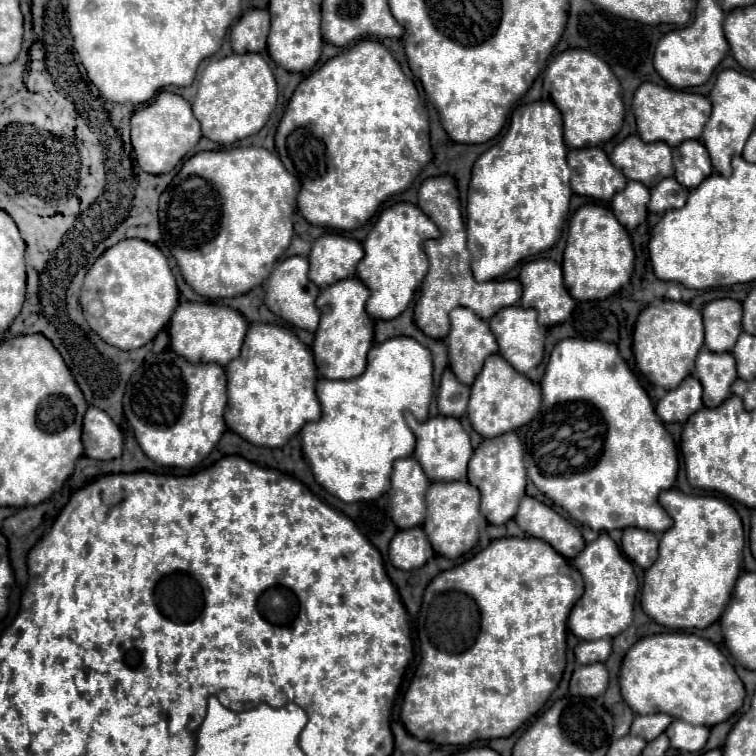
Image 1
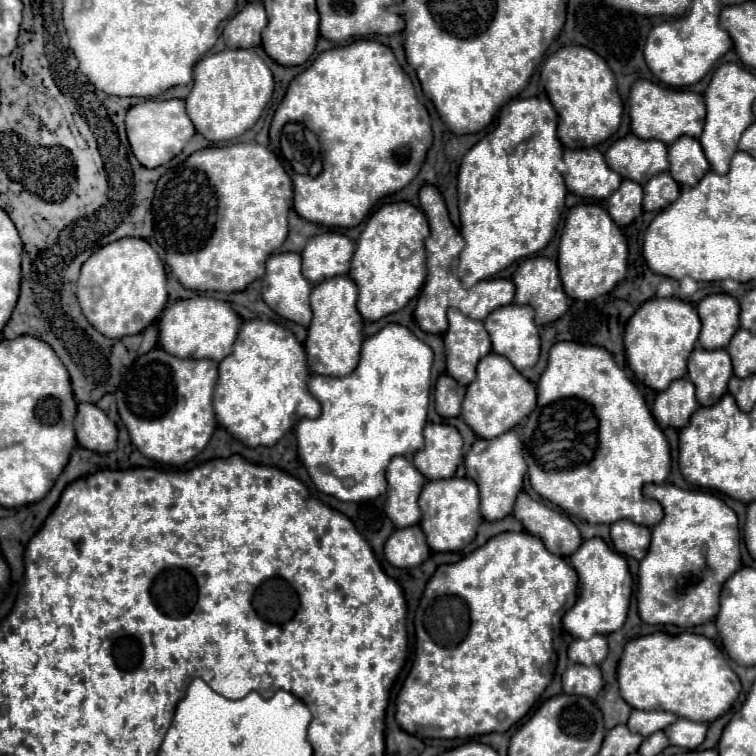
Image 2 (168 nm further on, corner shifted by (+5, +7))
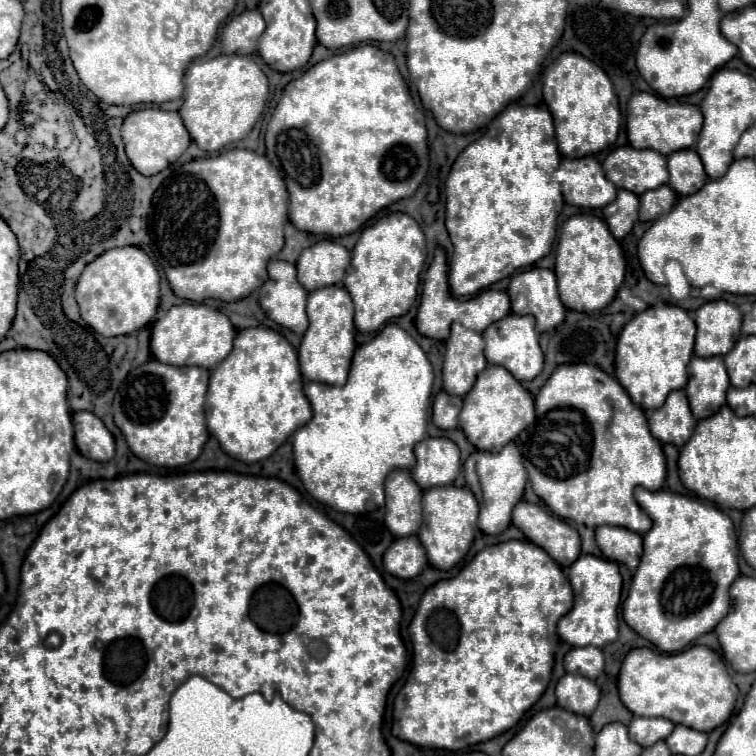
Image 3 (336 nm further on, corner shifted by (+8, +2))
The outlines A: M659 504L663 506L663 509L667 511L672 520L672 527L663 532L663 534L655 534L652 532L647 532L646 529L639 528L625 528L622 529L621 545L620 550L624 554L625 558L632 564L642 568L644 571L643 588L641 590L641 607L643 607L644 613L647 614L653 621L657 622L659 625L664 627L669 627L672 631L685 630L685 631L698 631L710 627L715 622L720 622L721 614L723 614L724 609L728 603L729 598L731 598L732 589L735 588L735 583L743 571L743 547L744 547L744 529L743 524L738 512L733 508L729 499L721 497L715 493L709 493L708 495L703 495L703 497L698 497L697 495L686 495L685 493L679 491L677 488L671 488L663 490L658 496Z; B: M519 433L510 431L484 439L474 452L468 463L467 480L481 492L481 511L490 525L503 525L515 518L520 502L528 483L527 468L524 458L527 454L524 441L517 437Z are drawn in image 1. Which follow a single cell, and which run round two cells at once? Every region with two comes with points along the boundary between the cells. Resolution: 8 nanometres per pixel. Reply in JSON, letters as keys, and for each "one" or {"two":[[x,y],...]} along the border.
{"A":{"two":[[659,535],[655,560],[643,570]]},"B":"one"}

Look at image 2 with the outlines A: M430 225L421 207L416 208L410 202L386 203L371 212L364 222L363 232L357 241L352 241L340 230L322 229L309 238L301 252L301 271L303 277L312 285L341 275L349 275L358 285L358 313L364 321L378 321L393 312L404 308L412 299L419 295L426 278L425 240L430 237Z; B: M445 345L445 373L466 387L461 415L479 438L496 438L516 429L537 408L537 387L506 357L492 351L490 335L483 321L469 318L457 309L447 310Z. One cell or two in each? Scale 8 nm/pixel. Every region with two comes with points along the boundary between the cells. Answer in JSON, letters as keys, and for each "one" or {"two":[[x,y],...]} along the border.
{"A":{"two":[[355,241],[348,269],[349,274]]},"B":{"two":[[490,351],[477,362],[475,375],[466,387]]}}

